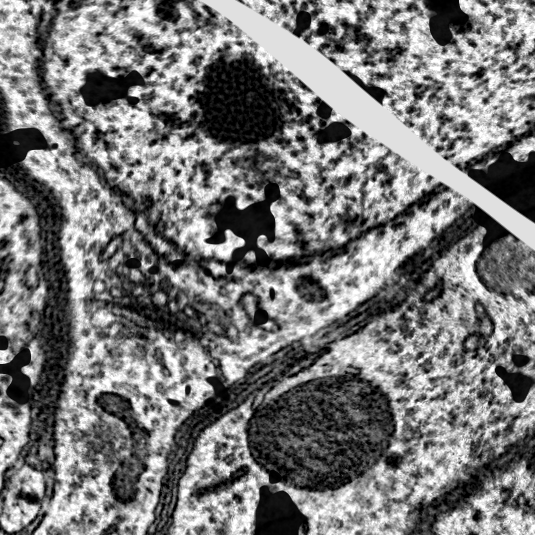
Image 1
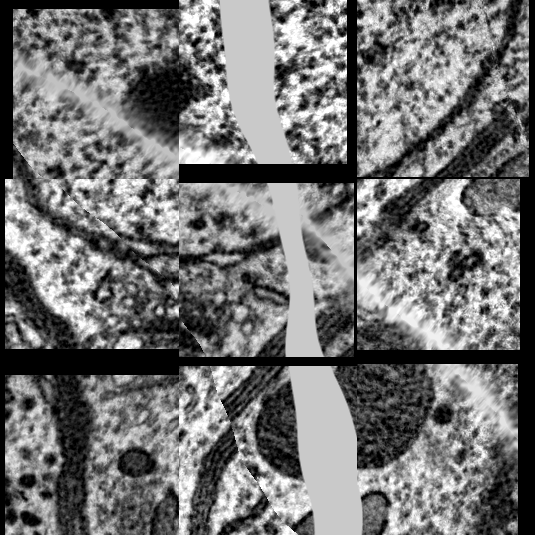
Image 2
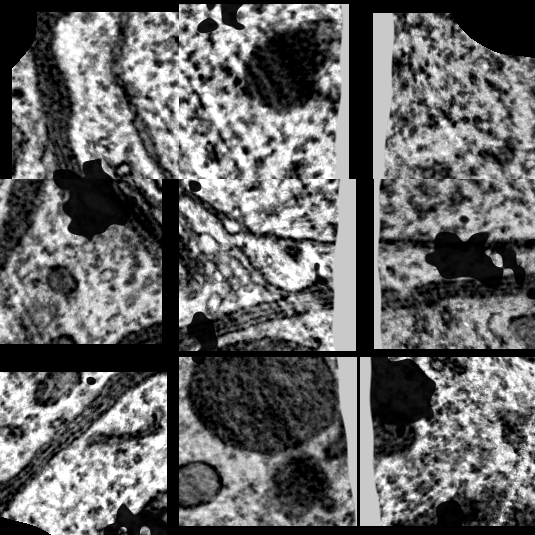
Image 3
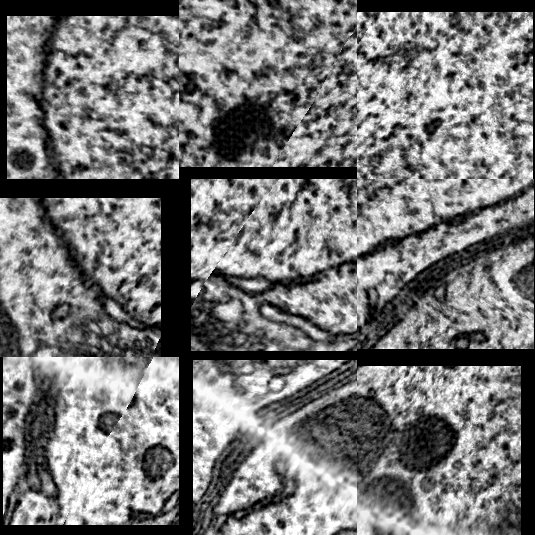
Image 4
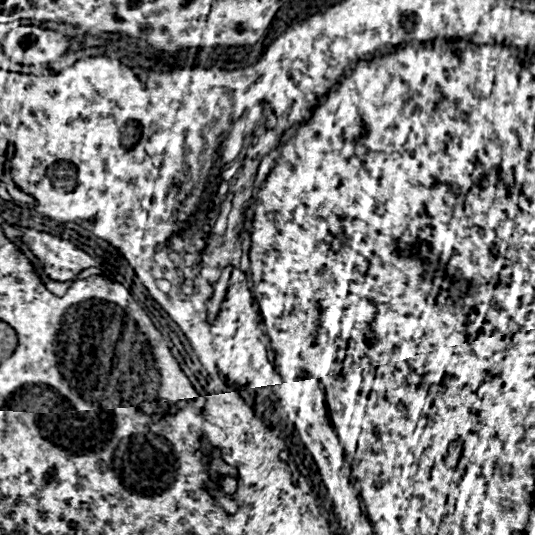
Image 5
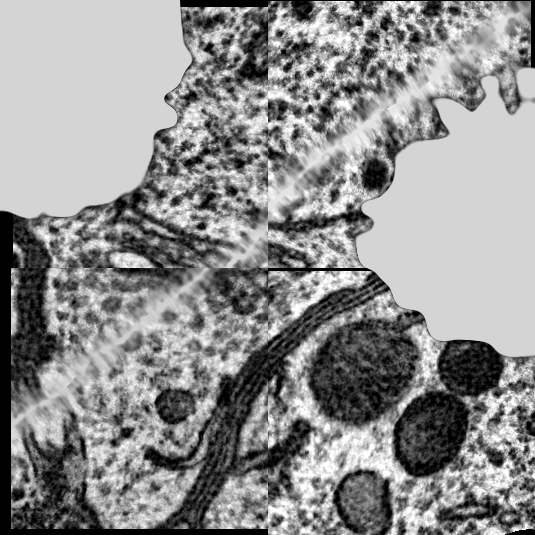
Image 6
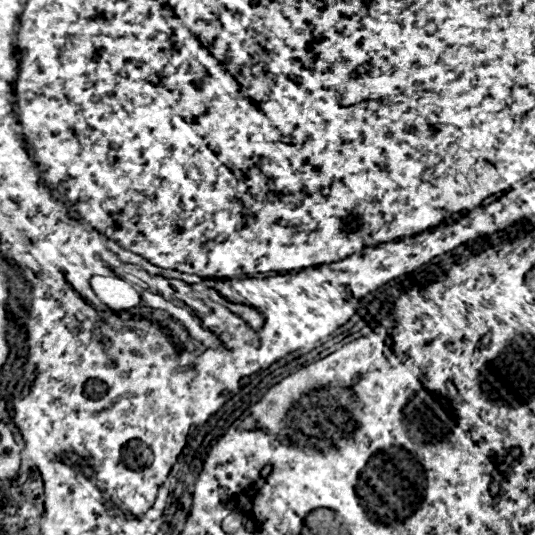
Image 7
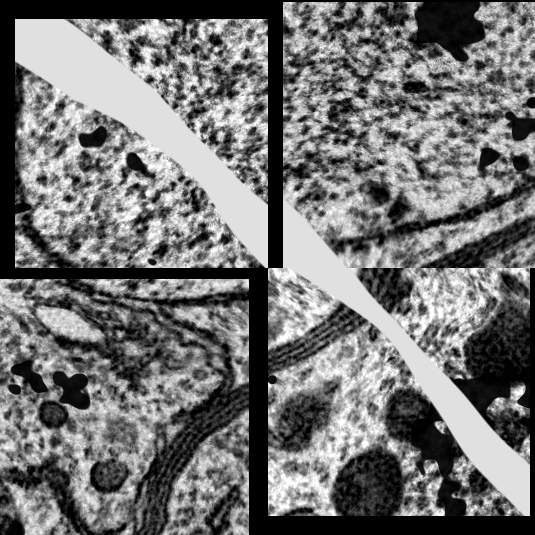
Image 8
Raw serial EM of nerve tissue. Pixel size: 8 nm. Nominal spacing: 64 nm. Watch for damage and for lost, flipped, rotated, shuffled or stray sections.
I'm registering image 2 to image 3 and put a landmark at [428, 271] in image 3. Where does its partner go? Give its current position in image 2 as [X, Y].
[377, 203]

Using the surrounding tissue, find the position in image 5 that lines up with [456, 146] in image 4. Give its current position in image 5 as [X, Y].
[435, 471]

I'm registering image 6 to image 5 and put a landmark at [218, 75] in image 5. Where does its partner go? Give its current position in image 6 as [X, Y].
[58, 270]

